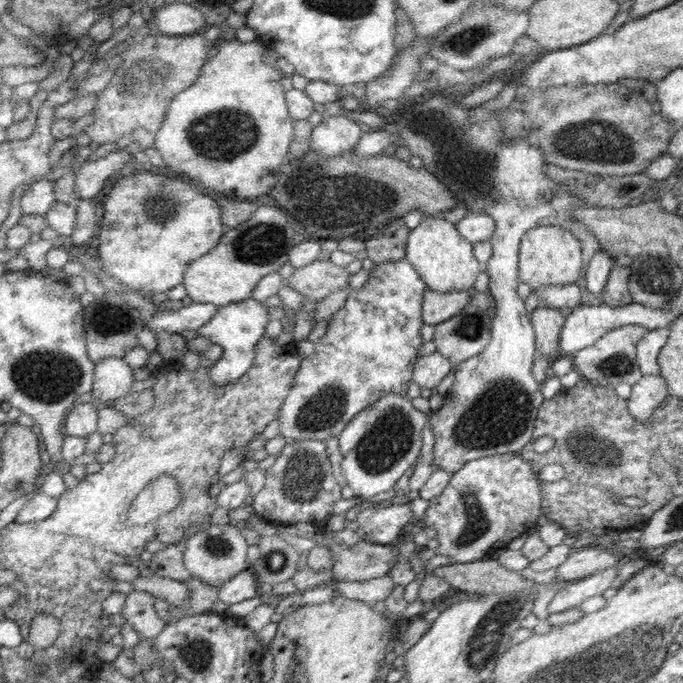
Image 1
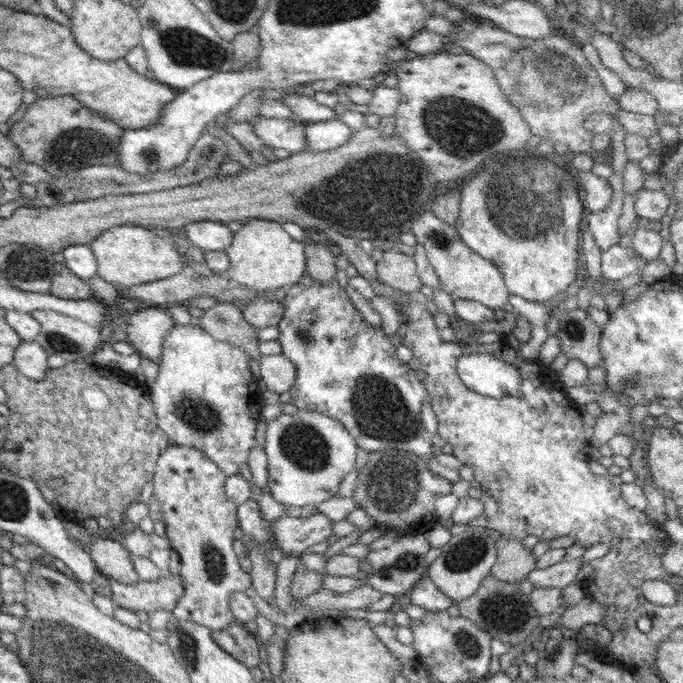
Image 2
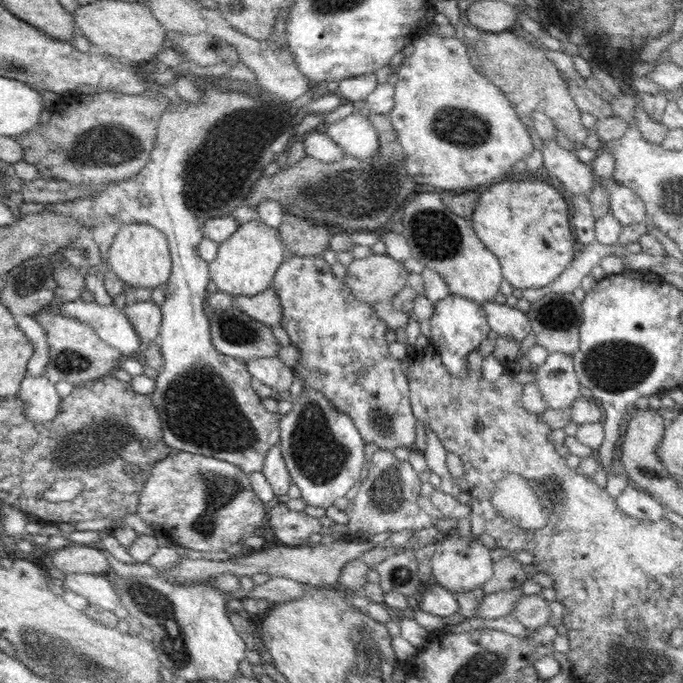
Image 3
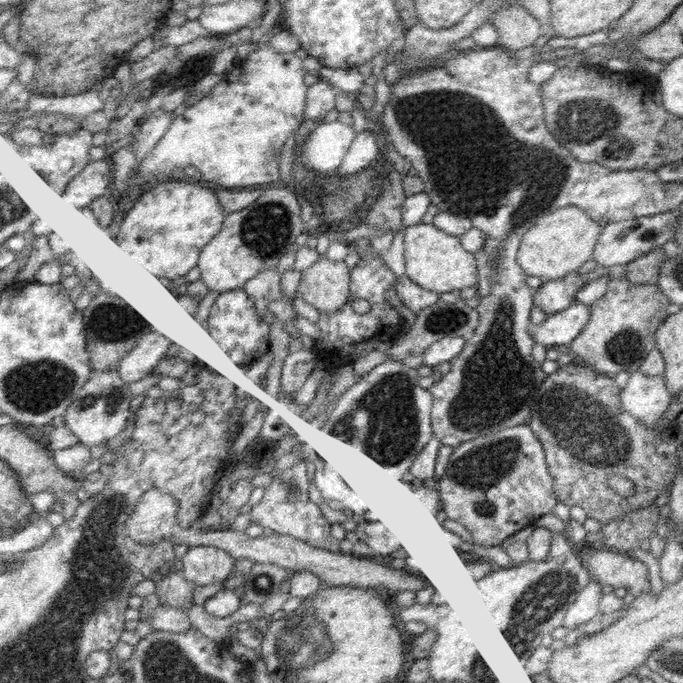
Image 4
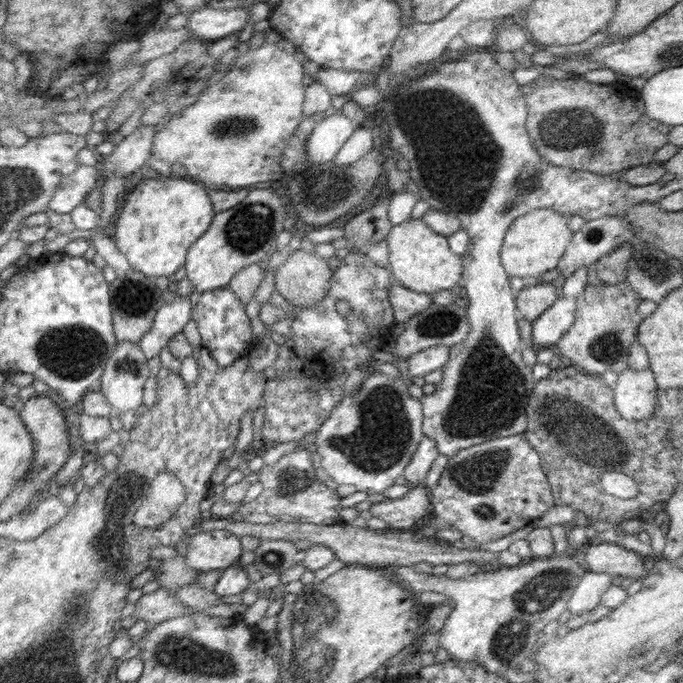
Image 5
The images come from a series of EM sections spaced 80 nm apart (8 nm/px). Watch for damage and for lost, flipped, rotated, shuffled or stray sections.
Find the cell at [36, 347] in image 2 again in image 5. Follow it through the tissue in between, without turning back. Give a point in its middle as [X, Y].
[635, 395]

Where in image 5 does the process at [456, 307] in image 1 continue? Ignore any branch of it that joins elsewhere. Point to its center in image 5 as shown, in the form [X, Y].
[405, 303]

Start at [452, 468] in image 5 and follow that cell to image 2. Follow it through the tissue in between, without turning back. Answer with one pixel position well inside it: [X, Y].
[199, 520]

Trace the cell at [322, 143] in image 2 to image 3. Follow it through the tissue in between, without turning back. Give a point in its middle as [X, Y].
[355, 135]

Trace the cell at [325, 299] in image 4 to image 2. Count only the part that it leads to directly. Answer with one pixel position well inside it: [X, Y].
[395, 270]

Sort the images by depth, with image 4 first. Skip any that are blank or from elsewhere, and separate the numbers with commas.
4, 5, 3, 1, 2

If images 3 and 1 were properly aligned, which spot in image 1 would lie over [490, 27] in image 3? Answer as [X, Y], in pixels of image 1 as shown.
[190, 32]

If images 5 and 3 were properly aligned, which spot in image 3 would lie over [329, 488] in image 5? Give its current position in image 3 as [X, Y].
[355, 501]

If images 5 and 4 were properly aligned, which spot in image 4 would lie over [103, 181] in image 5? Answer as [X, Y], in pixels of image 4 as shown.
[107, 181]

